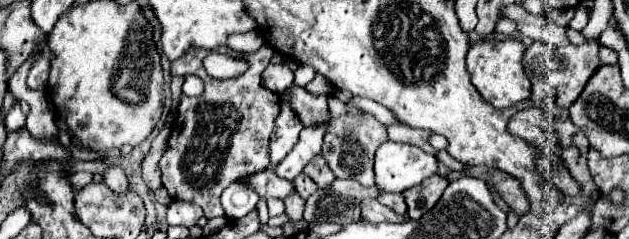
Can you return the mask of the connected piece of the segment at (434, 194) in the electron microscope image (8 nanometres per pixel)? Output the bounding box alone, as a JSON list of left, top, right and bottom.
[403,175,449,219]

